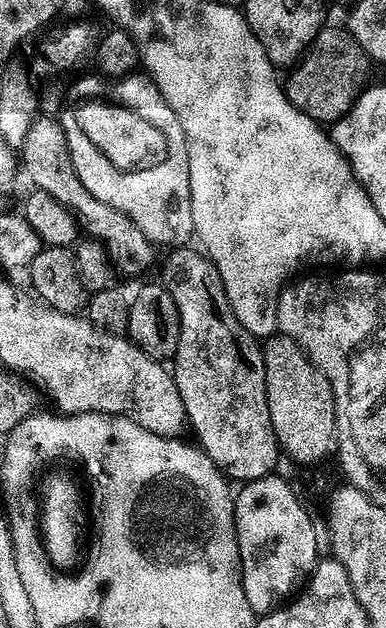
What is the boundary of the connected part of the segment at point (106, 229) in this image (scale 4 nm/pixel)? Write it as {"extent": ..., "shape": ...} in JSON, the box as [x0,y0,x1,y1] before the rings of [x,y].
{"extent":[21,116,156,274],"shape":[[[41,116],[34,119],[21,147],[21,166],[22,169],[23,166],[27,169],[27,174],[31,177],[30,185],[41,192],[49,192],[53,200],[70,210],[79,224],[80,231],[88,239],[103,243],[114,263],[120,262],[125,269],[139,274],[154,260],[156,247],[147,239],[145,232],[141,232],[141,228],[137,228],[137,224],[133,224],[133,220],[117,208],[97,201],[85,188],[85,184],[81,184],[73,168],[73,156],[69,156],[67,137],[56,119],[55,122],[51,118]]]}

